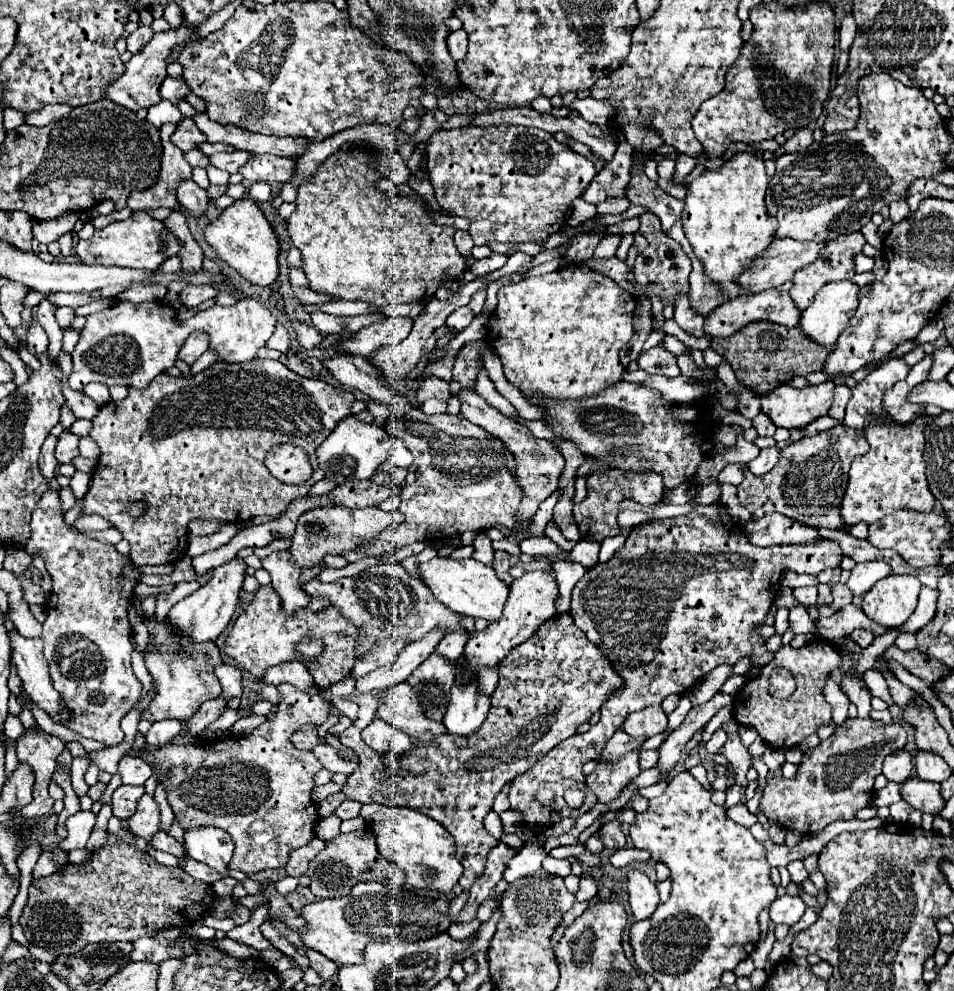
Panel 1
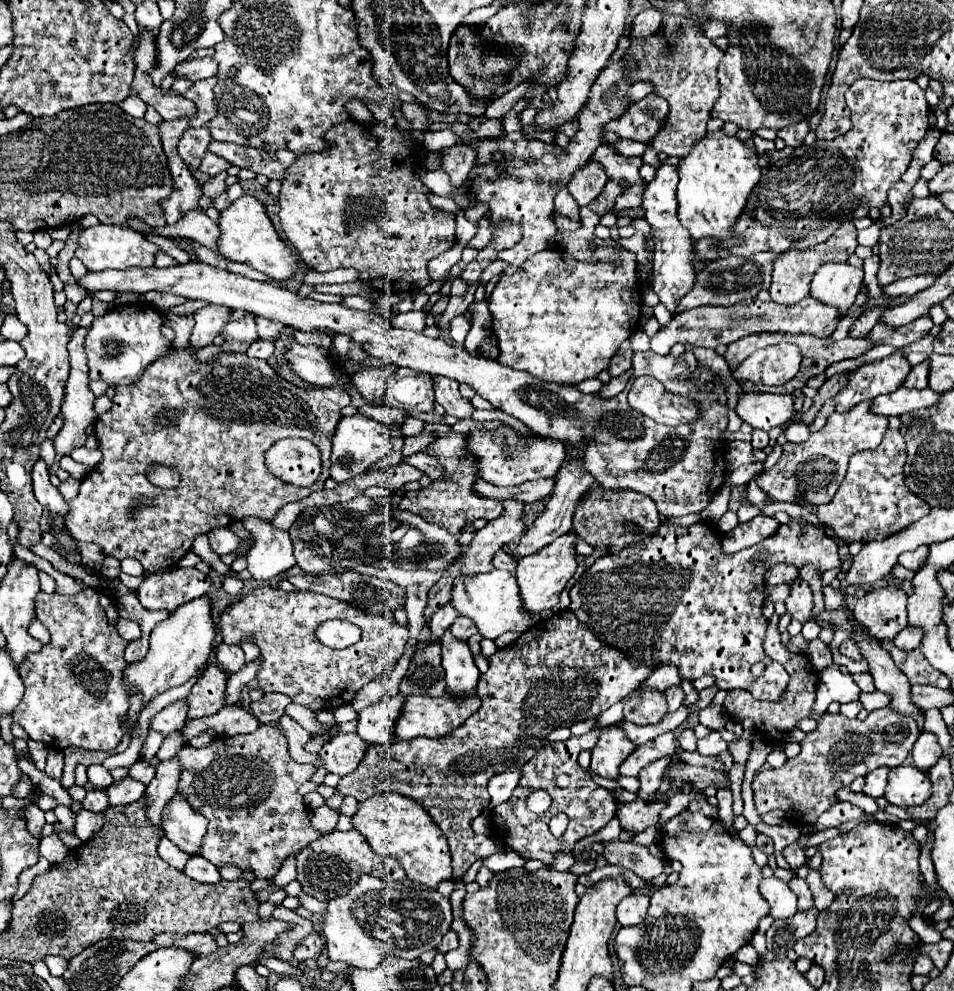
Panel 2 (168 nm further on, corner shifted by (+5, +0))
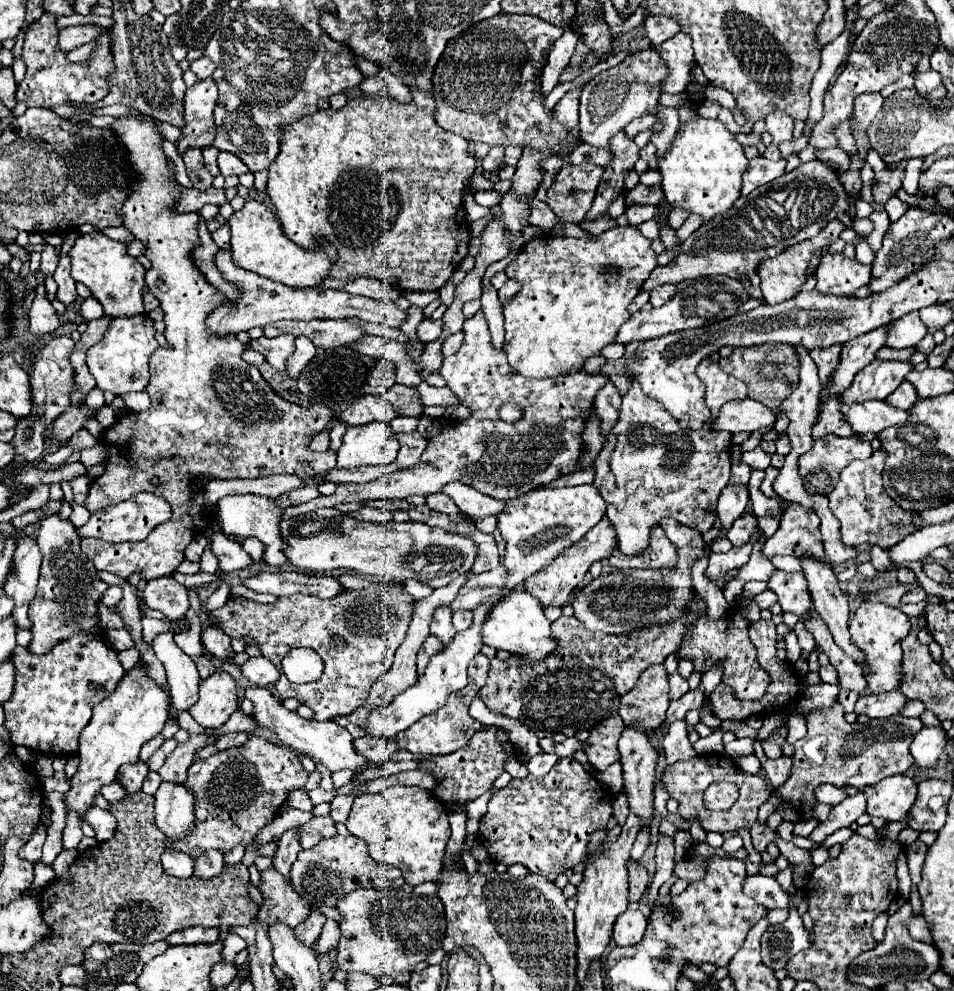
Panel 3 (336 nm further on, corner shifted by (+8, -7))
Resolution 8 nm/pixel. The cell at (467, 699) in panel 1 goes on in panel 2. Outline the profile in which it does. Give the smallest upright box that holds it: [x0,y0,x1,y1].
[441,629,479,697]

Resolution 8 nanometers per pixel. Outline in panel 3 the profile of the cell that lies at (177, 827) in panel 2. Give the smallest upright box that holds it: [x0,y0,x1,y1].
[156,784,194,842]

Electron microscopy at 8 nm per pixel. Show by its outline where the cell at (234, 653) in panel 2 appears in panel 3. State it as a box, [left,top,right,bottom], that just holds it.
[202,626,234,664]

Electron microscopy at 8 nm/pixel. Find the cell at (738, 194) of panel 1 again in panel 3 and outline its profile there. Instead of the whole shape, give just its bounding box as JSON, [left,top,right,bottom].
[658,118,748,222]

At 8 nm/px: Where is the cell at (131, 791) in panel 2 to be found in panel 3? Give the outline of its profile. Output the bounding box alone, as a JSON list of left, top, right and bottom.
[116,762,148,794]

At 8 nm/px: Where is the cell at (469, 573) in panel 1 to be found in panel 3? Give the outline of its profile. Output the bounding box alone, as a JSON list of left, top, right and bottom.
[482,588,556,660]

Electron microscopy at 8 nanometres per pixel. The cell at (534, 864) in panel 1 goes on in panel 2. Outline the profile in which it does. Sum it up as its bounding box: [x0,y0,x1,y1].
[483,849,525,873]

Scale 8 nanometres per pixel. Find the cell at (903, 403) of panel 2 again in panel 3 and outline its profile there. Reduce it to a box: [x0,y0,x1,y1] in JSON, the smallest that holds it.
[842,400,908,434]

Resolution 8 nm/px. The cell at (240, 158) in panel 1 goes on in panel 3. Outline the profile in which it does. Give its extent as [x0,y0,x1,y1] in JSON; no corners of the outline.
[202,146,218,176]

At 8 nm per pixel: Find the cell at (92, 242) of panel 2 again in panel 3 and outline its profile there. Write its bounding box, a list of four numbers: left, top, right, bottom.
[70,232,146,318]

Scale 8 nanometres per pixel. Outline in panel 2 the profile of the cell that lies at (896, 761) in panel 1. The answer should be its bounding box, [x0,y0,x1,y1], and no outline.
[861,769,891,799]

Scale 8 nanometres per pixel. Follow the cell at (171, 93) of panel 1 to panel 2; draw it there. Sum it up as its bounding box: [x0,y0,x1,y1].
[175,57,217,81]

